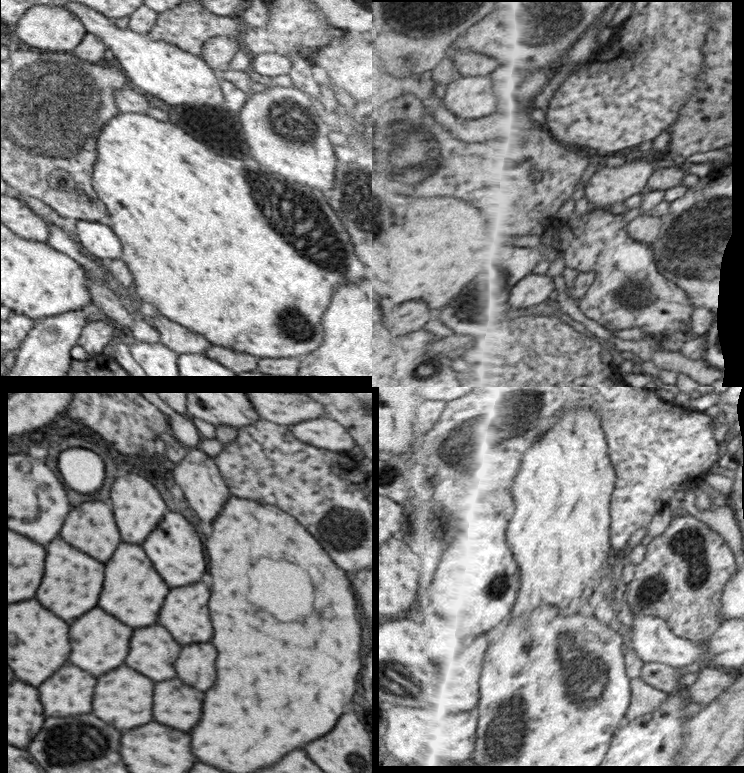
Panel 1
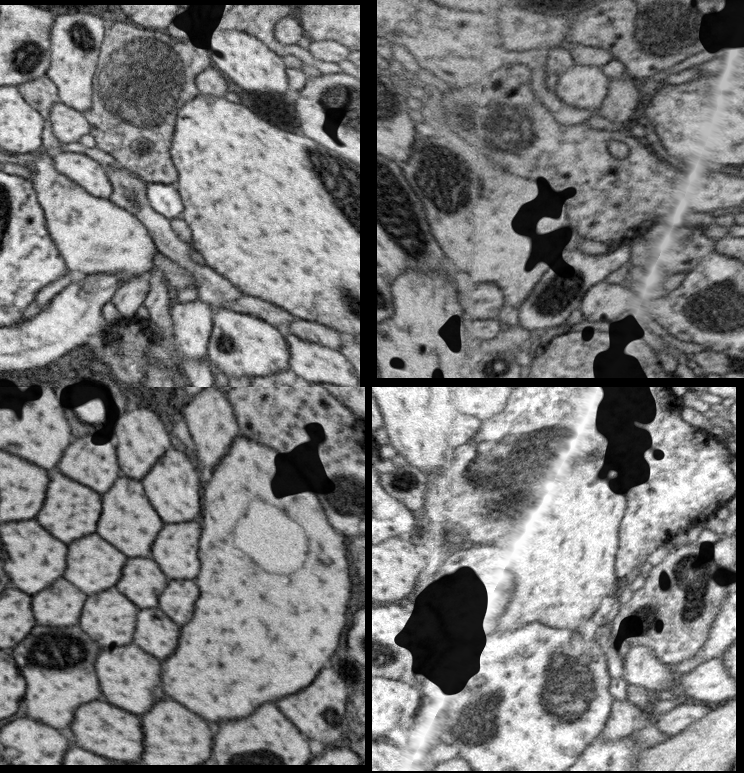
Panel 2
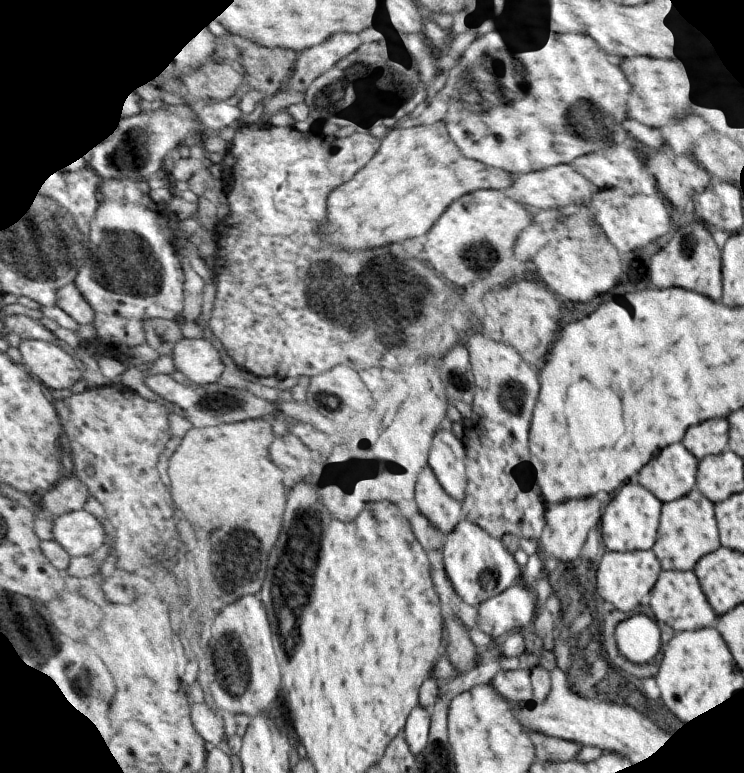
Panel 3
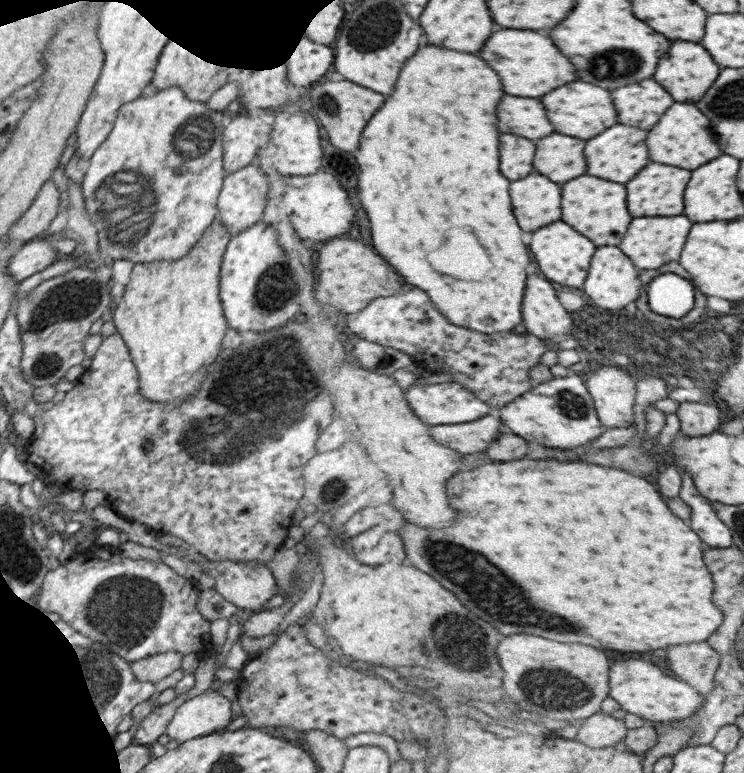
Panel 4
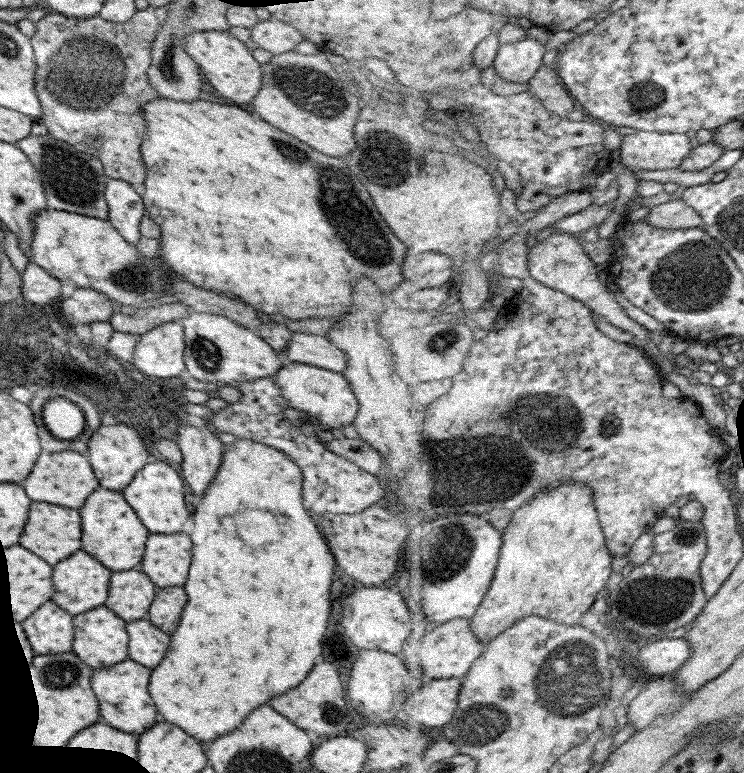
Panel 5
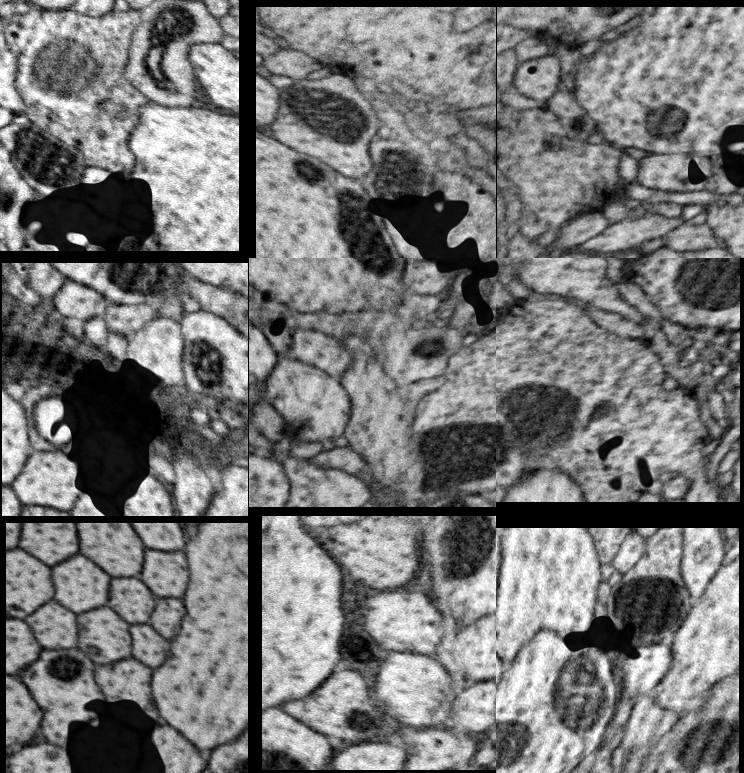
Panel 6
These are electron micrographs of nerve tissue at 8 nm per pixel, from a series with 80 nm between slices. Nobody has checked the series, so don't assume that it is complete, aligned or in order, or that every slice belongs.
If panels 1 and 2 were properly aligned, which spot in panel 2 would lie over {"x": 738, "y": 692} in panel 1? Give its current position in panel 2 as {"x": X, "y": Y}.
{"x": 720, "y": 725}

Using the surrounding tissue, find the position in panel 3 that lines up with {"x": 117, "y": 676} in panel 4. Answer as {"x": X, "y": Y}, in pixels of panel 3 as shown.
{"x": 55, "y": 273}

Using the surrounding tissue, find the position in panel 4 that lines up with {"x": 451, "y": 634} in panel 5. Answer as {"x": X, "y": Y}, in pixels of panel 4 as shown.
{"x": 246, "y": 211}

